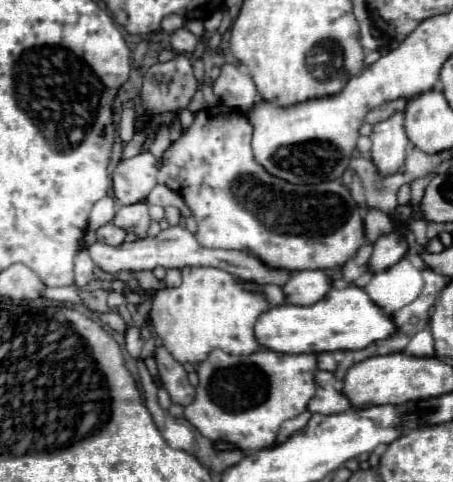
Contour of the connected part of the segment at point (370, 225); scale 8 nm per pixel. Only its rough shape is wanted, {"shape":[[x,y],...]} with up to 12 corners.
{"shape":[[369,209],[363,217],[365,237],[375,243],[379,235],[395,229],[387,213]]}

